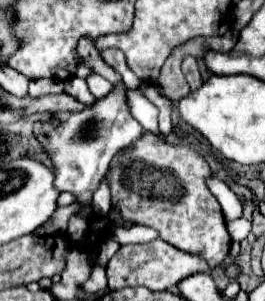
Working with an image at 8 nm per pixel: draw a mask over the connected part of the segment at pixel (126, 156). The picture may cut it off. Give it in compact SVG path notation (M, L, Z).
M144 133L142 139L112 159L108 181L112 189L112 203L120 209L120 213L108 213L100 221L104 225L132 221L134 225L152 227L166 243L186 253L200 255L210 267L218 267L230 251L230 235L226 231L222 207L206 187L206 179L210 175L212 171L204 157L190 145L164 143L156 135Z

